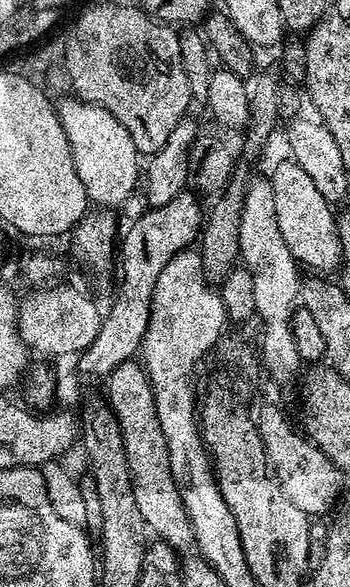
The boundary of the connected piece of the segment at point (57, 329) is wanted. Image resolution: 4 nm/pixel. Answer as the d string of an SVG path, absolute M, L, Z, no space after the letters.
M54 285L51 289L38 289L30 293L26 298L17 302L18 307L18 331L22 336L27 350L43 353L46 357L70 357L80 355L96 339L96 335L102 326L103 310L98 310L93 301L85 297L78 289L70 285Z

